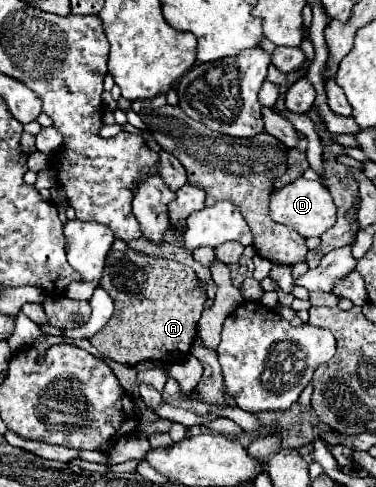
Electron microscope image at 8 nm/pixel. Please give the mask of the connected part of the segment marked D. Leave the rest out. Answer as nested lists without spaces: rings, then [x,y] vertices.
[[[297,178],[291,184],[285,184],[283,188],[273,188],[271,200],[269,200],[269,214],[275,222],[297,230],[305,238],[319,236],[335,224],[333,198],[331,198],[329,190],[325,190],[325,186],[319,184],[319,180],[311,182],[305,178]]]

